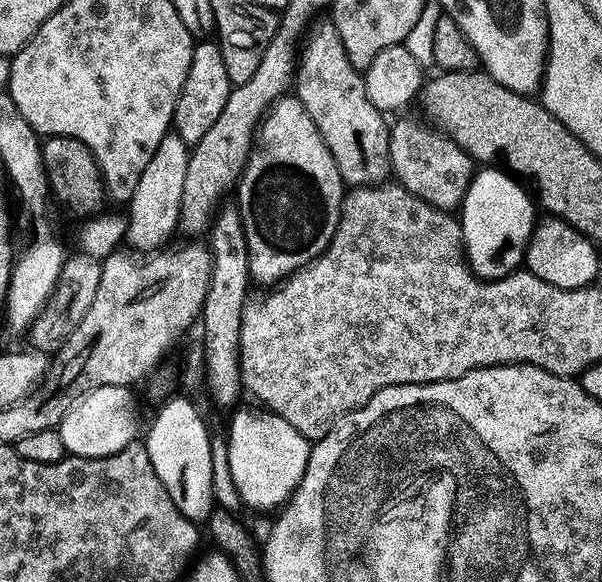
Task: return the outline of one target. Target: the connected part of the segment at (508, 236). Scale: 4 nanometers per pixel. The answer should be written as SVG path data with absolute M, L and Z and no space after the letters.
M500 168L477 169L472 175L472 181L468 183L458 221L462 227L462 245L466 261L479 278L485 280L505 278L523 263L524 250L532 235L534 217L532 218L533 199L530 194L528 199L527 192L519 184L521 185L513 175Z

